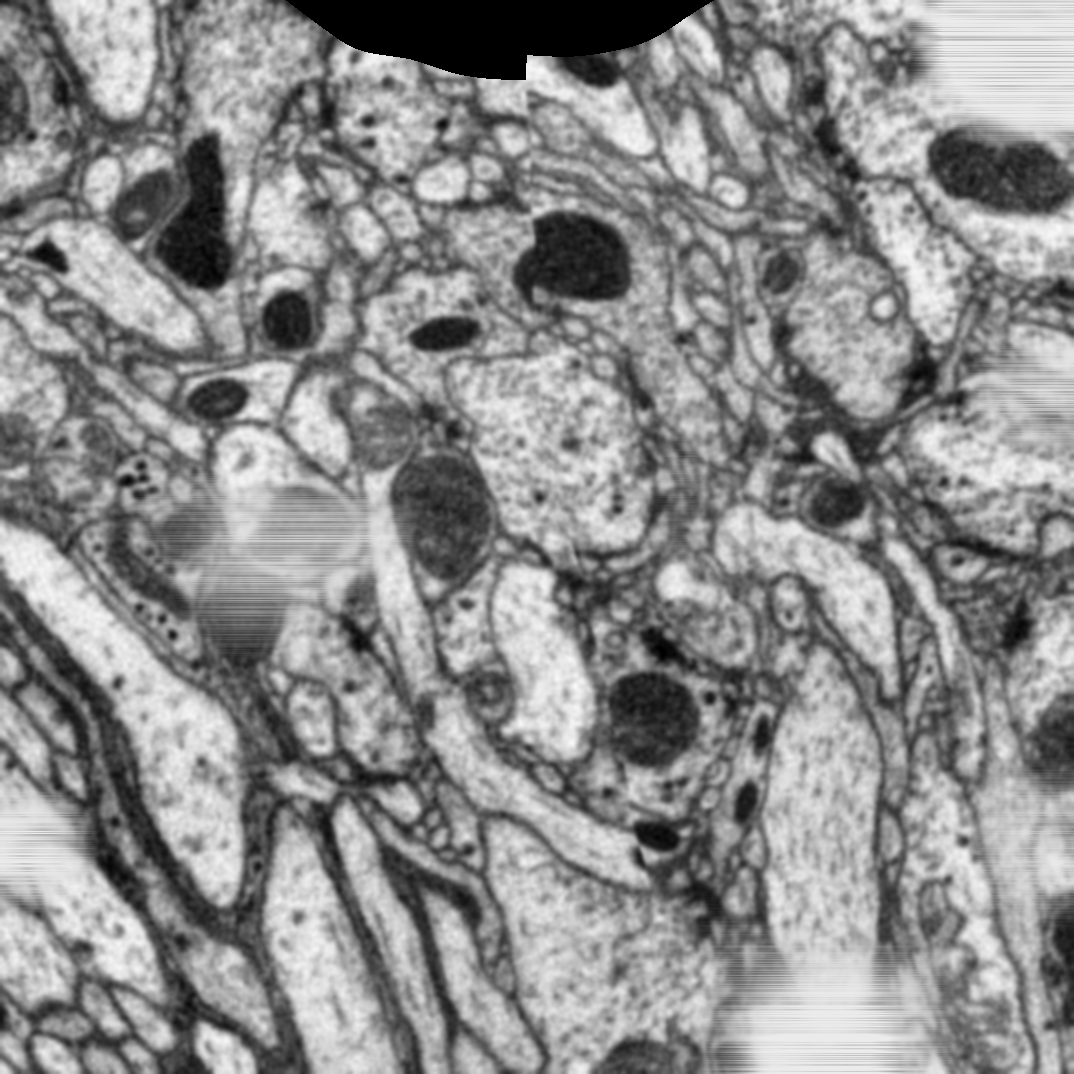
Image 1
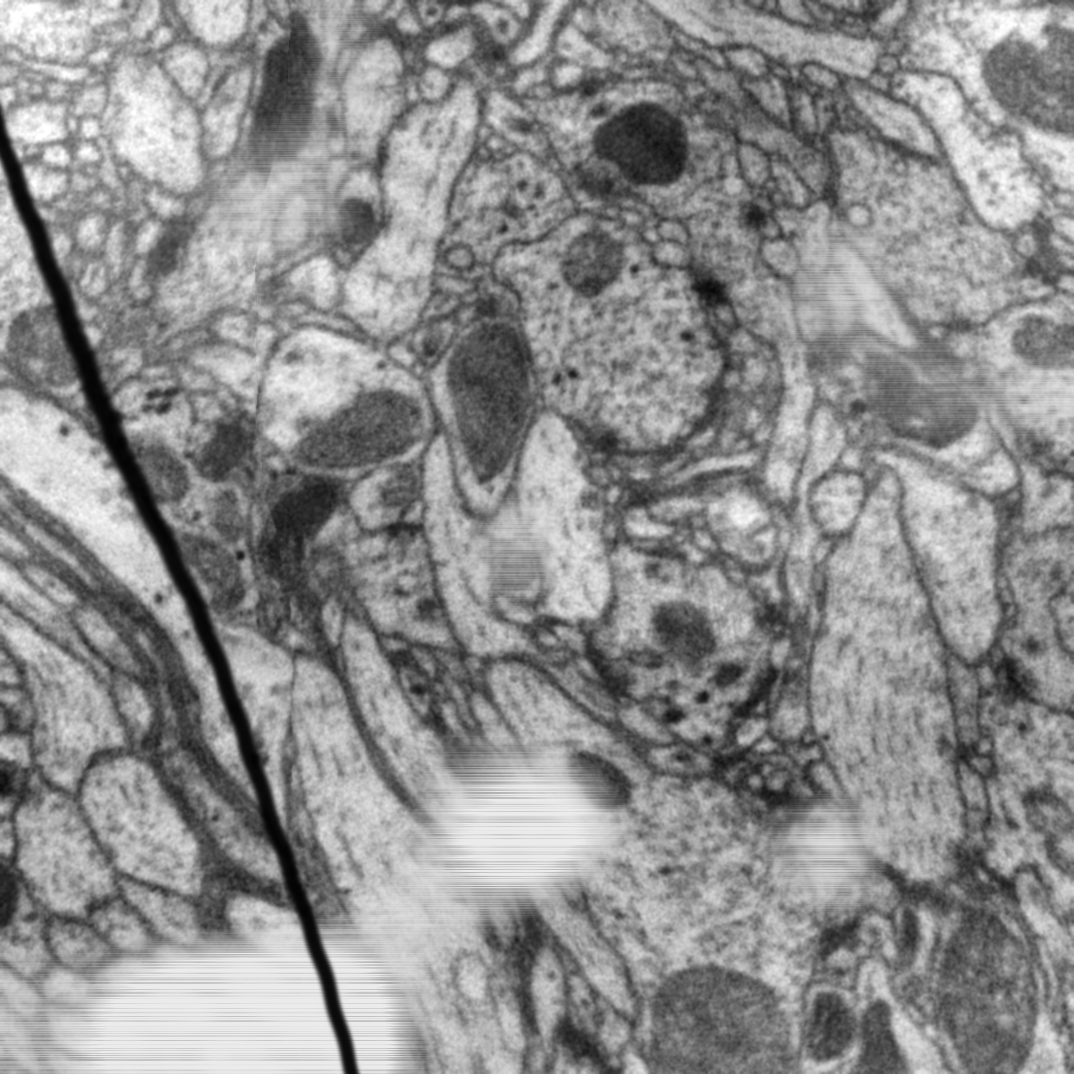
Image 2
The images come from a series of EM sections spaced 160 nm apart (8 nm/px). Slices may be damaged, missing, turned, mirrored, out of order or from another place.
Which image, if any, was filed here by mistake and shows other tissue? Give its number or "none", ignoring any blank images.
none

